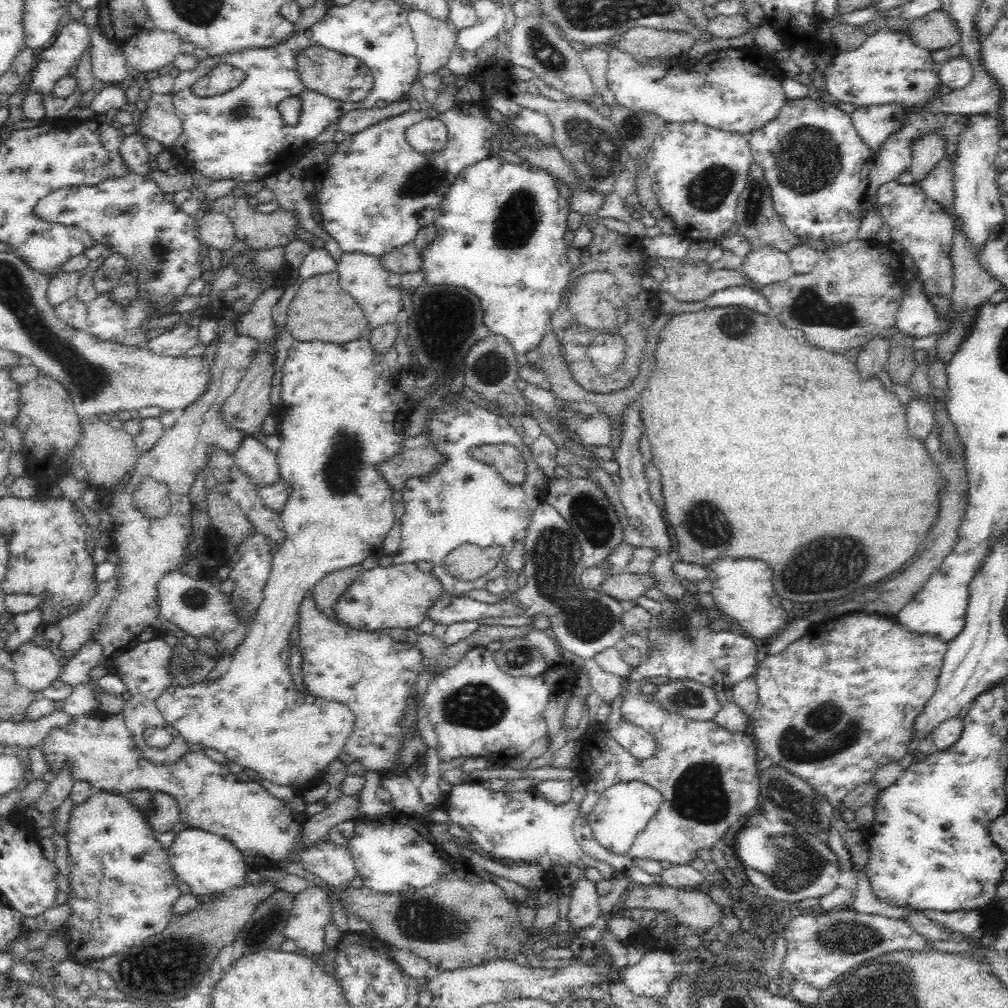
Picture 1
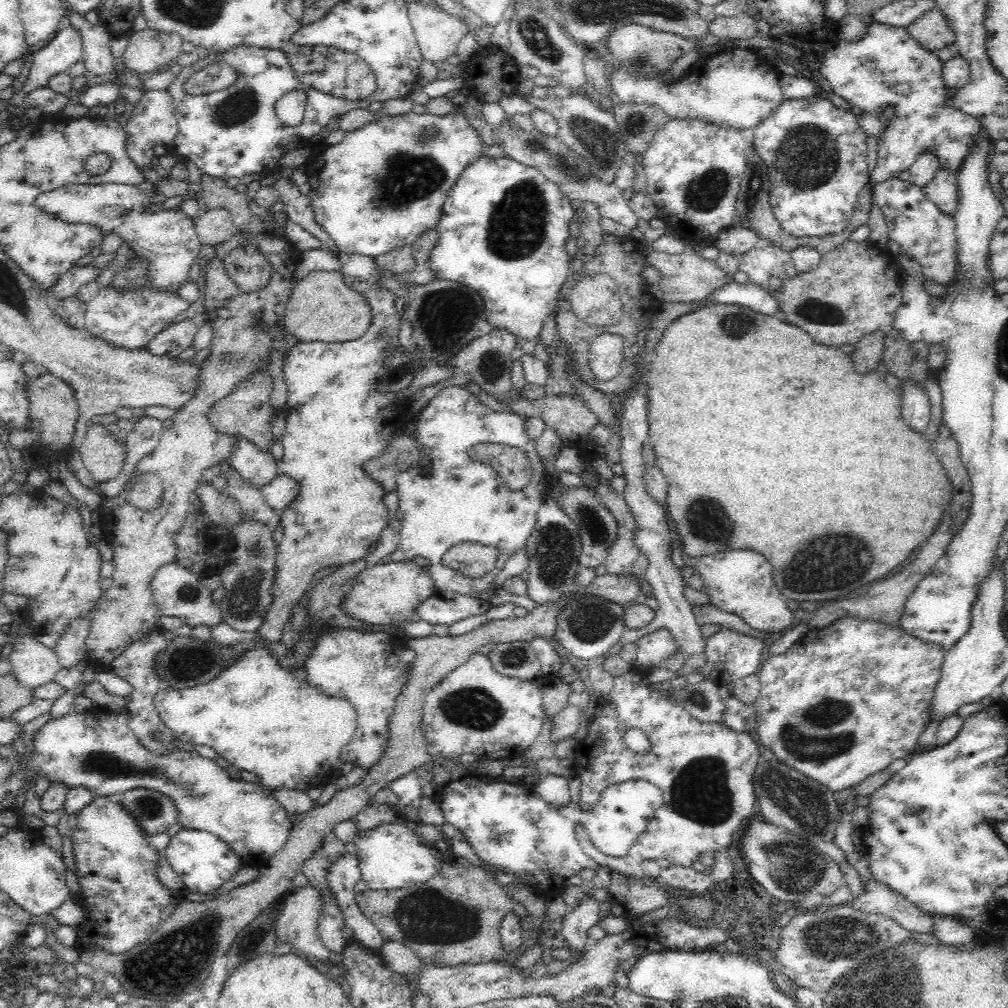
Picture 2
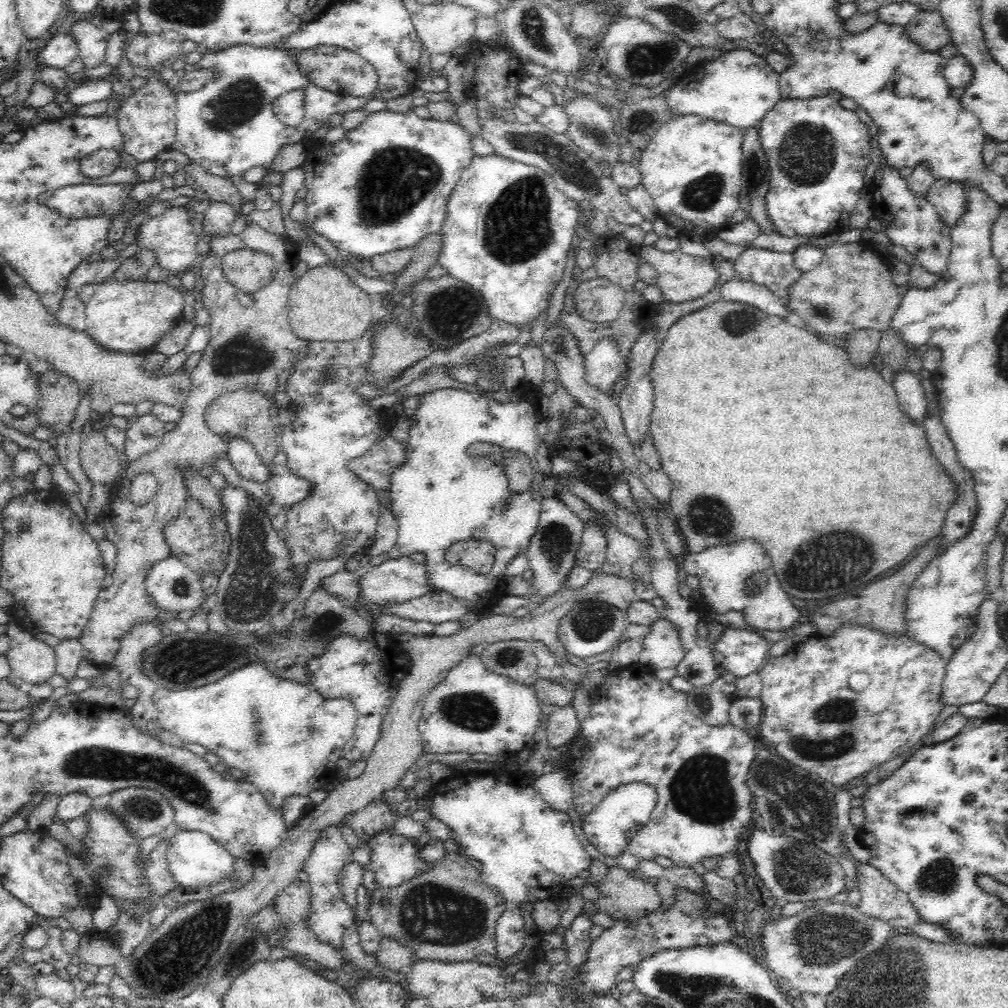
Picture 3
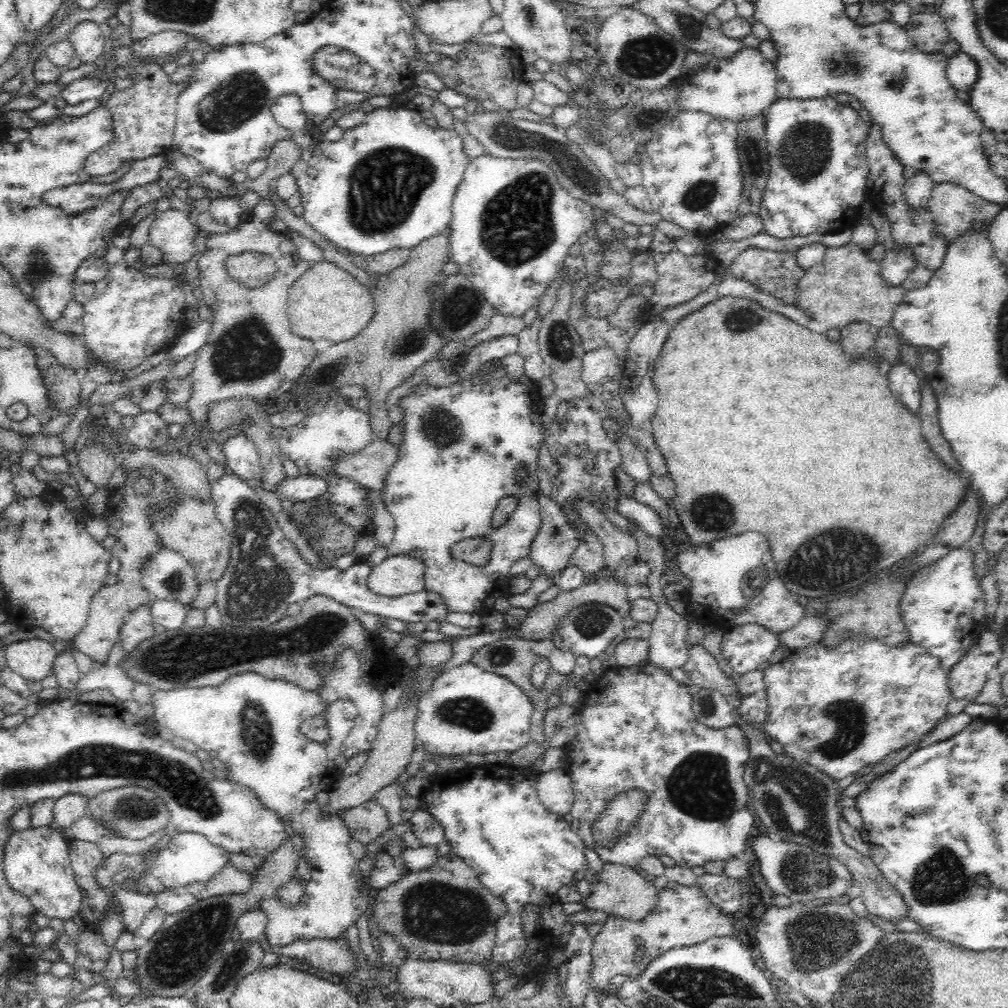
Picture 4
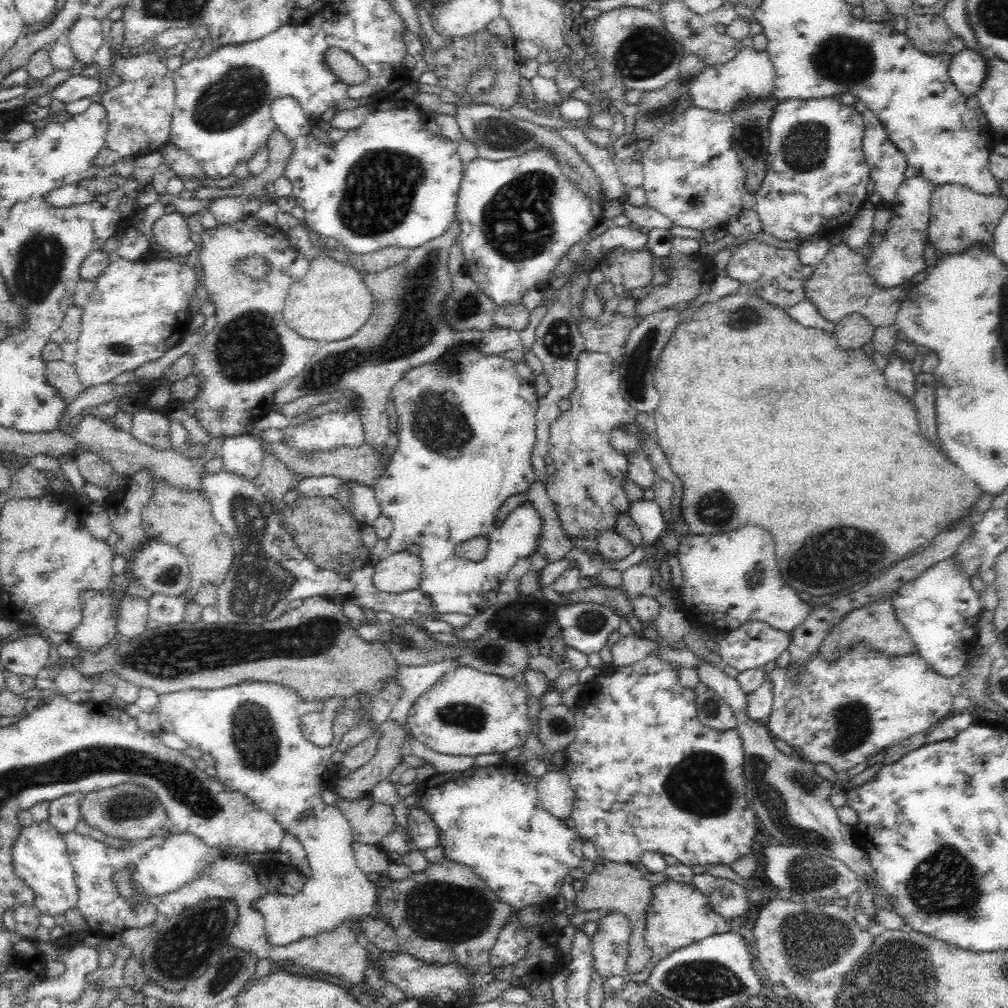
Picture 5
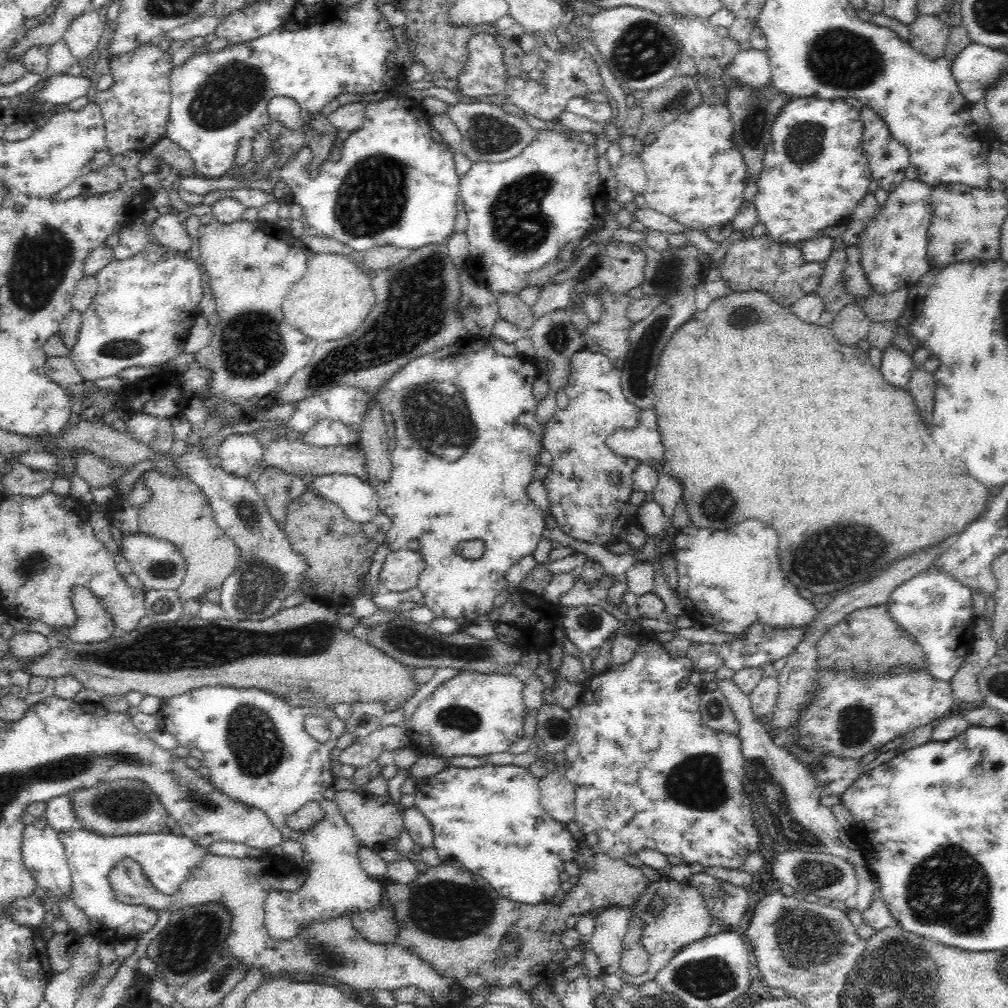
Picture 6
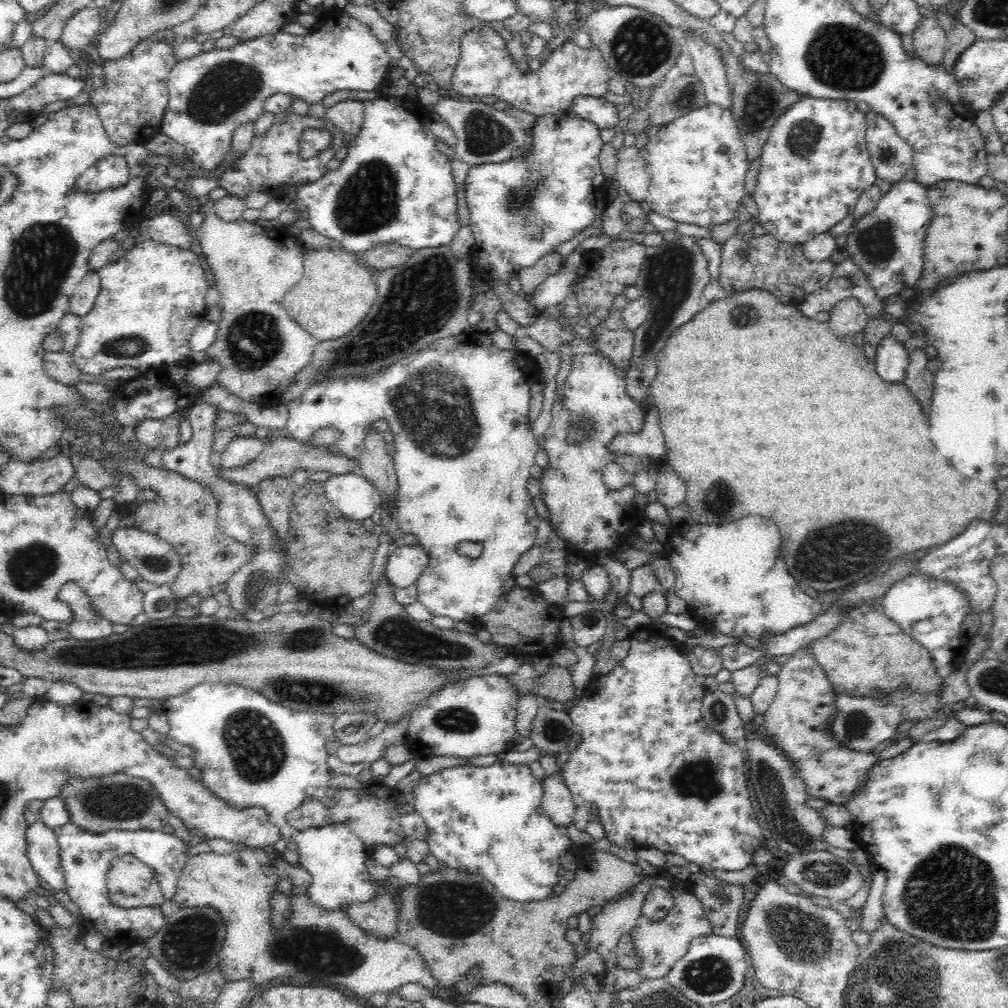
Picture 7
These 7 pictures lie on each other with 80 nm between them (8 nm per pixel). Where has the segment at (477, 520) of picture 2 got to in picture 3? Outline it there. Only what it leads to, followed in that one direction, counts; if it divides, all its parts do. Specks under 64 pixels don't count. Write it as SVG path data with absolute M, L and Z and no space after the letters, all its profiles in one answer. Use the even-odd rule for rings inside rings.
M530 383L514 391L517 396L521 392L522 401L504 404L480 394L479 386L444 388L425 393L420 399L419 409L410 417L412 425L409 425L409 438L406 440L406 462L391 476L389 495L392 500L392 513L399 523L399 532L396 546L389 552L390 559L410 557L416 553L424 554L427 577L432 588L452 594L454 598L474 603L472 607L476 614L490 613L491 609L506 596L506 585L502 578L504 570L510 560L527 552L539 524L541 506L545 497L541 492L545 475L540 471L536 461L536 452L542 443L542 437L536 434L536 427L534 427L536 420L542 419L542 414L534 409L538 404L538 395L535 394ZM474 442L490 442L490 444L502 446L504 450L519 450L526 454L533 464L534 471L530 488L520 493L510 491L500 455L470 457L466 450ZM470 538L490 542L496 549L493 570L488 574L475 574L466 568L451 566L445 560L448 547Z

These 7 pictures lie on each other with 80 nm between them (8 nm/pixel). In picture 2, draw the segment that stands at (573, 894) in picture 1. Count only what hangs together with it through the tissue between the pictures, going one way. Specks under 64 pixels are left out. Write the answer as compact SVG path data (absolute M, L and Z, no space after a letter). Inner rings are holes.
M588 891L570 912L564 914L561 930L569 950L584 950L588 947L588 928L599 922L599 903Z

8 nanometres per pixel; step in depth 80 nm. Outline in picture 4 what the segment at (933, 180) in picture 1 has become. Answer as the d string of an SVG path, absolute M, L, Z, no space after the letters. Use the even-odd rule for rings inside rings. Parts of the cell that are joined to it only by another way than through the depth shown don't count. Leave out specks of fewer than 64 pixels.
M946 182L935 184L930 198L928 198L928 207L934 217L935 231L941 234L948 243L972 226L986 224L987 222L989 227L993 218L1004 208L1002 205L980 199L962 186Z

